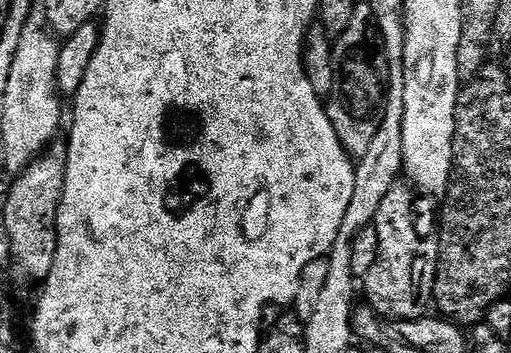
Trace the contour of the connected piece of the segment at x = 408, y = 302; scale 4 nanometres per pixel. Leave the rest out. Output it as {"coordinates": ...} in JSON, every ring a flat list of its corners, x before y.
{"coordinates":[[404,186,392,187,379,204,379,213,375,213,372,222,379,233,379,257,375,257,375,265,363,276,363,295,369,298,366,299,368,306,378,316,396,321,423,319,430,314,435,303,433,282,437,279,437,259,417,232,417,219,413,216,414,192]]}

